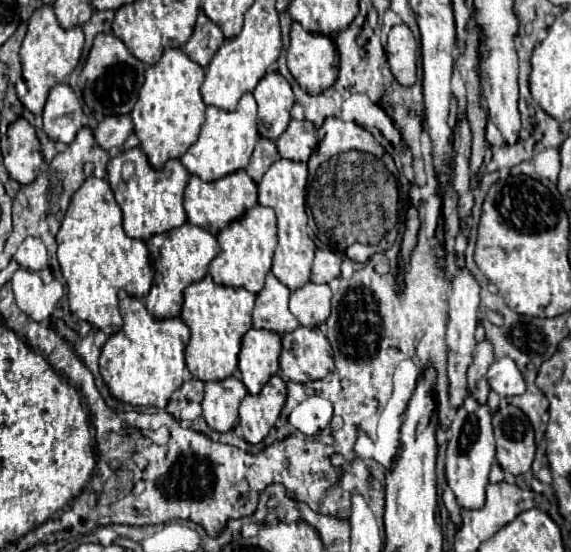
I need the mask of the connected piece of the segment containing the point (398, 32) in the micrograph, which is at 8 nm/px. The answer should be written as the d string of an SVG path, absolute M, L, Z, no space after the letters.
M400 23L390 29L384 51L396 81L410 87L416 81L416 41L408 25Z

